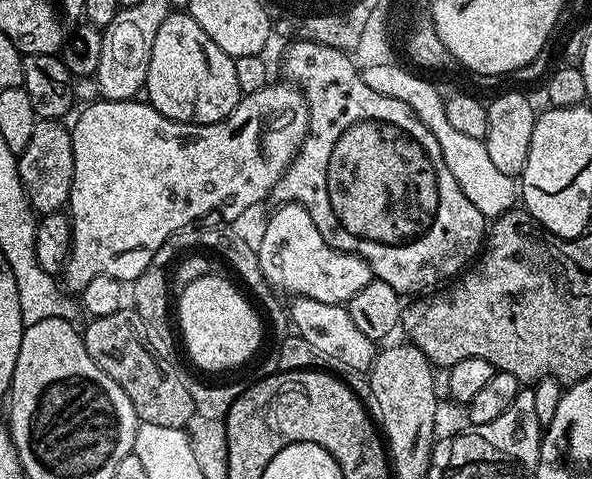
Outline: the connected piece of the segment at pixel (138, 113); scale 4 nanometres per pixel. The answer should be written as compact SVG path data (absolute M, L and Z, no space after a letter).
M271 82L263 90L255 90L255 94L242 96L241 101L235 106L235 110L231 110L231 114L227 114L227 118L223 118L214 124L184 124L182 120L172 120L163 114L159 114L159 110L155 110L152 104L141 98L132 100L98 98L86 103L82 107L85 109L81 113L79 113L80 111L76 113L76 116L78 115L77 121L71 124L75 174L71 182L67 215L73 229L73 240L69 243L69 259L65 261L63 269L64 287L70 293L80 294L87 286L87 282L91 282L91 278L110 276L122 282L137 280L139 274L143 274L149 268L154 267L155 252L159 250L159 246L162 246L167 238L171 238L181 229L188 229L190 226L196 225L200 221L197 220L200 216L207 215L212 208L219 207L224 200L226 206L229 207L230 214L237 216L240 214L241 208L249 208L252 204L259 203L264 196L268 197L272 193L273 187L279 182L281 175L289 169L290 162L297 156L309 129L309 107L305 101L305 95L302 94L300 88L288 82L280 83Z

